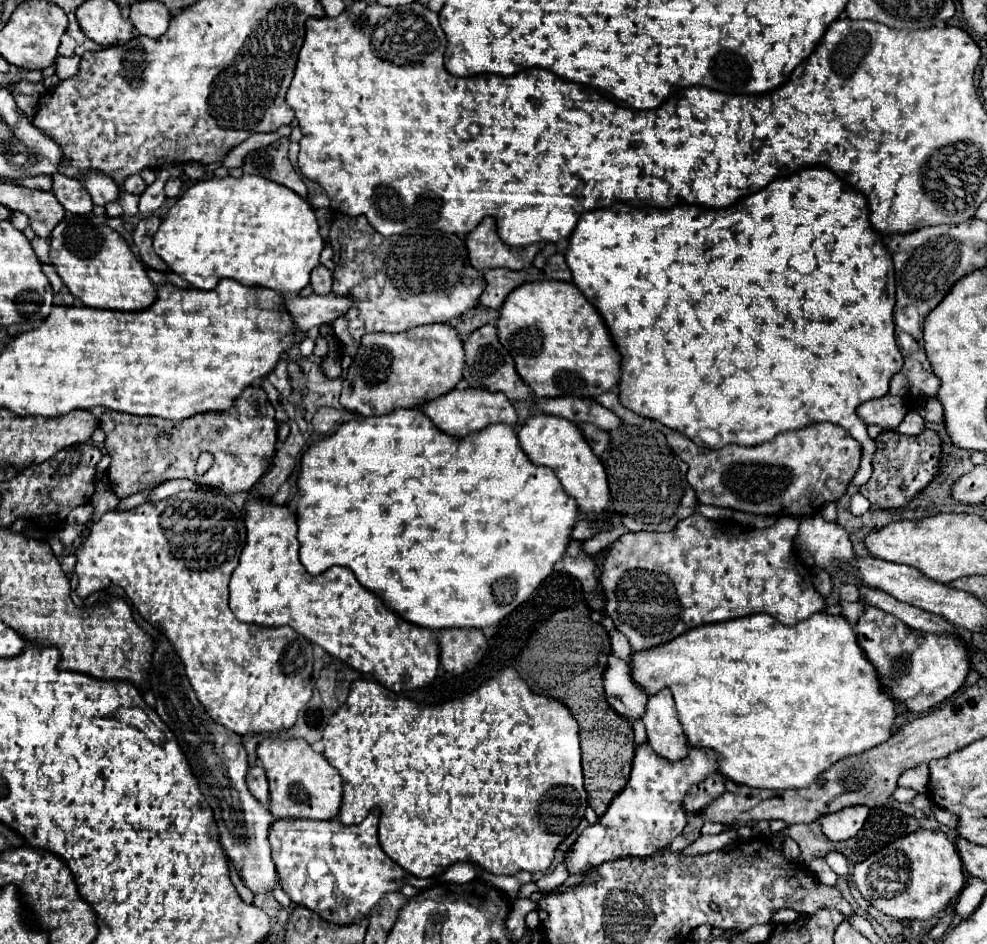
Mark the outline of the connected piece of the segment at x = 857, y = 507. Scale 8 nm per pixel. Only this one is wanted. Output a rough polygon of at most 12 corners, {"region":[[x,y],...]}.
{"region":[[860,493],[851,497],[850,511],[861,516],[870,502]]}

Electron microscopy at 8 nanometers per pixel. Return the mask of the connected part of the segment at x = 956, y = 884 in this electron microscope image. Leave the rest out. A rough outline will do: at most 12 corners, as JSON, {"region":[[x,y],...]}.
{"region":[[920,829],[852,875],[896,919],[942,913],[966,883],[956,845]]}

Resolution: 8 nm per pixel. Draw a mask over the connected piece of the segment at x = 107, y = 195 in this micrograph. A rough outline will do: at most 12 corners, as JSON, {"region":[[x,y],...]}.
{"region":[[90,171],[82,185],[94,205],[106,205],[120,193],[104,173]]}

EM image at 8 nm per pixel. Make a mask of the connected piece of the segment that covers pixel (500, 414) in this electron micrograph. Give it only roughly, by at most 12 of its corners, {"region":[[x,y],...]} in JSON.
{"region":[[454,389],[424,411],[440,431],[466,437],[492,423],[514,427],[504,393]]}

